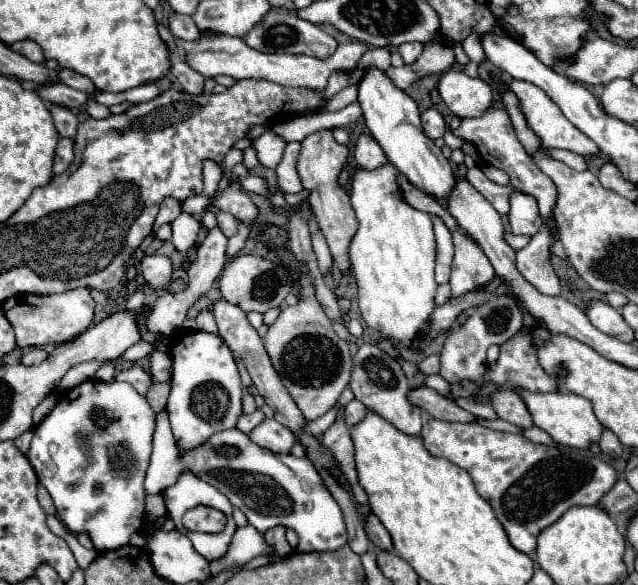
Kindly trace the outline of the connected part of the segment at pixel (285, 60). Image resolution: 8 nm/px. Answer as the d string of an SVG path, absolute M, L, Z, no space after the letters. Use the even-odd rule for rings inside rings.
M202 35L196 41L174 39L174 43L184 51L184 61L204 77L230 75L234 79L266 79L266 81L274 81L274 83L280 83L286 87L306 87L306 89L318 89L318 91L322 91L326 87L333 71L355 69L364 51L368 49L364 43L338 45L334 55L322 61L322 59L308 57L308 55L260 53L260 51L248 47L244 43L244 39L224 37L224 35ZM354 47L358 47L358 49L354 51Z

